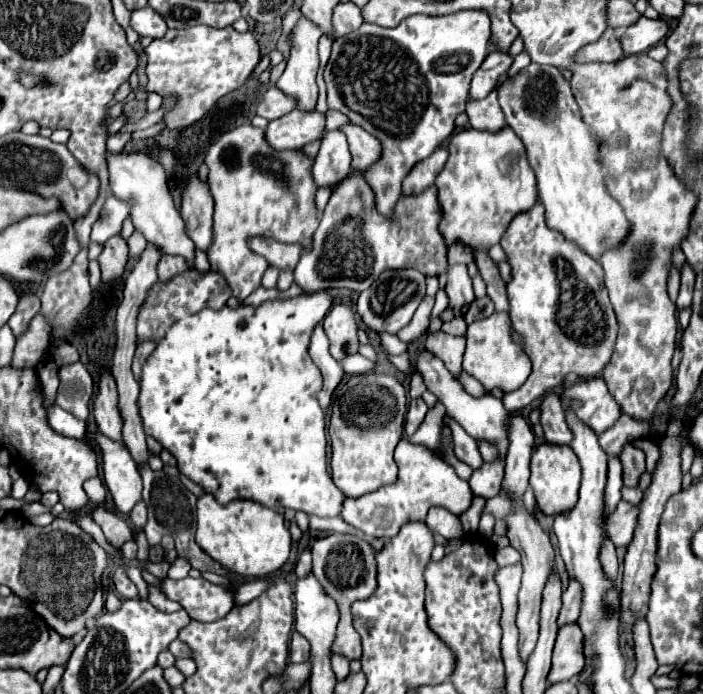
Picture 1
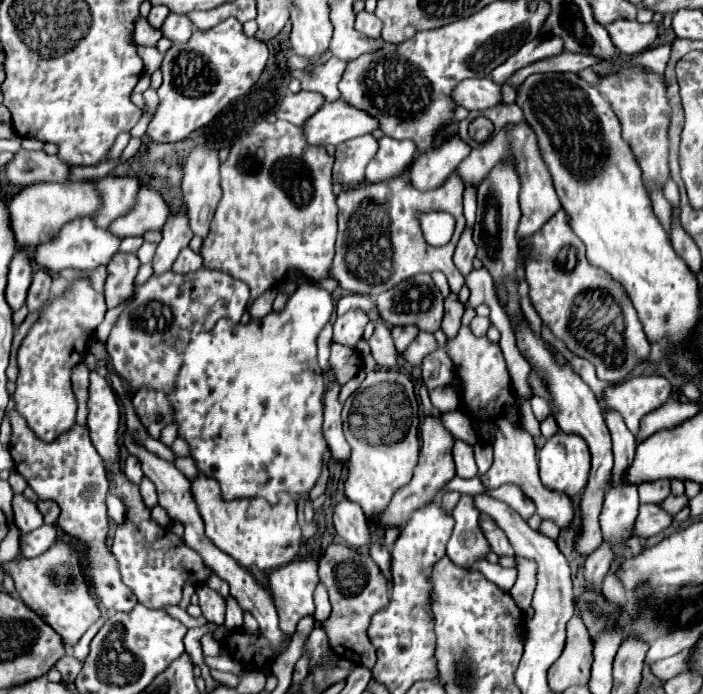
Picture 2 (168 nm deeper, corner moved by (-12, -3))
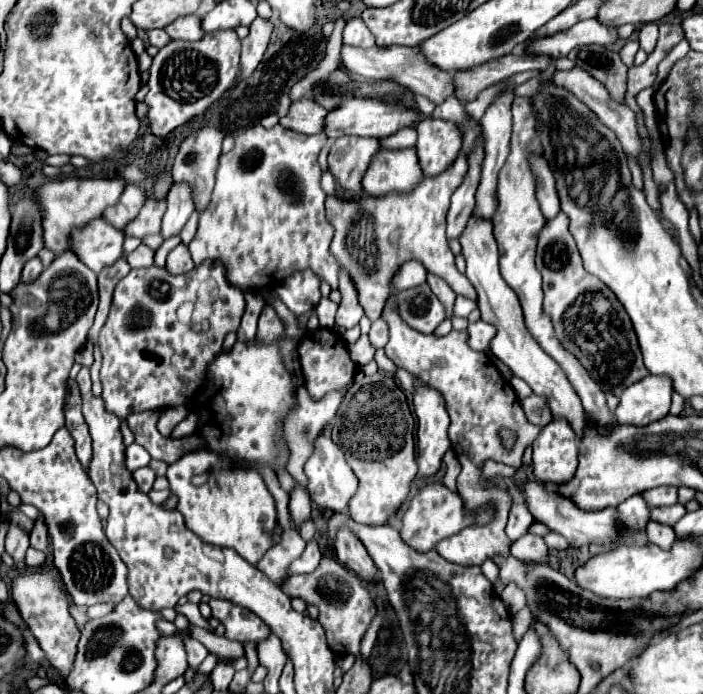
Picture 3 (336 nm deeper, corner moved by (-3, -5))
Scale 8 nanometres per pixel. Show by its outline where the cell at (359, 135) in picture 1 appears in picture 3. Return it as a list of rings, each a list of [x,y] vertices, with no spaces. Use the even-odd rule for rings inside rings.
[[[381,149],[363,177],[363,189],[371,197],[409,193],[425,179],[415,149]]]

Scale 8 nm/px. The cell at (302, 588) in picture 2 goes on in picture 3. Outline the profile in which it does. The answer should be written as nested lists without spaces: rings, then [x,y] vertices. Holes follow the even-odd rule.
[[[311,539],[311,541],[307,543],[303,555],[291,563],[291,575],[293,575],[293,573],[313,573],[313,571],[317,569],[317,565],[319,565],[321,557],[323,557],[323,555],[321,555],[321,549],[319,549],[317,541]]]

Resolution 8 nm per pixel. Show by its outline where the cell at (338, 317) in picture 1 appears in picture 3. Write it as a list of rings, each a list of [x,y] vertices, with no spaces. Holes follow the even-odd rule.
[[[339,269],[339,291],[341,291],[341,303],[337,309],[335,323],[345,329],[351,329],[363,317],[363,307],[359,305],[355,283],[351,281],[351,277],[343,269]]]

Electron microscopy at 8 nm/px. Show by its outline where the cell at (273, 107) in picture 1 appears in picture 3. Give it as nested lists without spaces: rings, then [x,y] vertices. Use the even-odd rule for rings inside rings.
[[[303,97],[303,99],[291,103],[289,113],[279,123],[283,127],[287,127],[287,129],[297,131],[297,133],[313,135],[313,133],[321,133],[323,131],[325,117],[327,117],[327,109],[325,107],[315,103],[311,97]]]

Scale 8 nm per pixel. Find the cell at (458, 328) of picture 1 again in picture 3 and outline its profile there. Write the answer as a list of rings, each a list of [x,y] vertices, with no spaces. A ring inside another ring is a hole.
[[[477,321],[469,325],[469,345],[475,351],[487,351],[493,337],[495,337],[493,325],[487,325],[485,321]]]

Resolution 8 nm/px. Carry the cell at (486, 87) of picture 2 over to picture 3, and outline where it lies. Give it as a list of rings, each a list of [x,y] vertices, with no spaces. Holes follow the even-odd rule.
[[[387,45],[387,47],[371,47],[371,49],[355,49],[355,47],[343,47],[341,49],[341,59],[347,71],[359,79],[359,81],[379,81],[379,79],[389,79],[395,81],[413,93],[429,97],[435,105],[443,103],[449,95],[453,95],[453,83],[451,83],[451,73],[439,69],[437,65],[429,63],[419,47],[401,47],[401,45]]]

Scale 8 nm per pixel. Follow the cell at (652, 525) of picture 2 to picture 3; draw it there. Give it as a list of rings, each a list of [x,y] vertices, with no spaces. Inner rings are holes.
[[[675,503],[671,507],[653,507],[651,509],[651,519],[659,521],[659,523],[665,523],[665,525],[675,525],[679,521],[679,517],[683,517],[685,513],[687,513],[685,505]]]

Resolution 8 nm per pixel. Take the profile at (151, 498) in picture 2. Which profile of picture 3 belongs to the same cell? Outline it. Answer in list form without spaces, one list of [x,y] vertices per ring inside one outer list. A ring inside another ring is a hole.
[[[141,467],[141,469],[133,471],[133,477],[135,477],[135,481],[143,493],[151,491],[153,481],[155,481],[155,471],[151,467]]]

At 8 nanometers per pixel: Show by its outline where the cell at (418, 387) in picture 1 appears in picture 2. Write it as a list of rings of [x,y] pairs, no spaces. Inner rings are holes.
[[[436,331],[434,337],[438,341],[438,349],[426,355],[422,361],[422,381],[428,387],[428,391],[442,385],[450,385],[456,375],[456,365],[446,351],[448,339],[442,335],[442,331]]]

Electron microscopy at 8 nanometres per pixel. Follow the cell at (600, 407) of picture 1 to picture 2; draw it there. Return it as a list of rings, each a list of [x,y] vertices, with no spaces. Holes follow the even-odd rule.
[[[648,375],[648,377],[628,377],[626,381],[616,383],[614,387],[606,387],[602,391],[602,405],[610,411],[618,411],[630,429],[630,433],[638,433],[640,419],[660,407],[670,397],[670,383],[666,377]]]

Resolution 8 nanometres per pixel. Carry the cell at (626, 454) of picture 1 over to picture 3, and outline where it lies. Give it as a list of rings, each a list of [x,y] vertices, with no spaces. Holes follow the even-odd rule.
[[[659,487],[659,489],[649,489],[643,493],[645,501],[651,507],[665,507],[665,505],[675,505],[677,503],[677,487]]]

